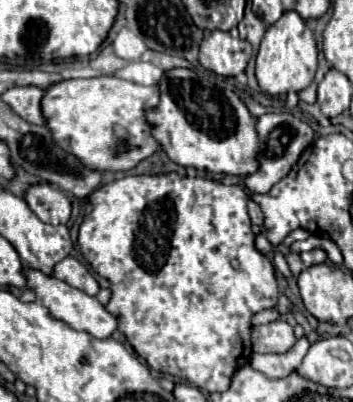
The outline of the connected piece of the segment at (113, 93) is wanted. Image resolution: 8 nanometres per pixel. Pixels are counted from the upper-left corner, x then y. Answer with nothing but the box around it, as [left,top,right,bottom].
[41,76,159,172]

